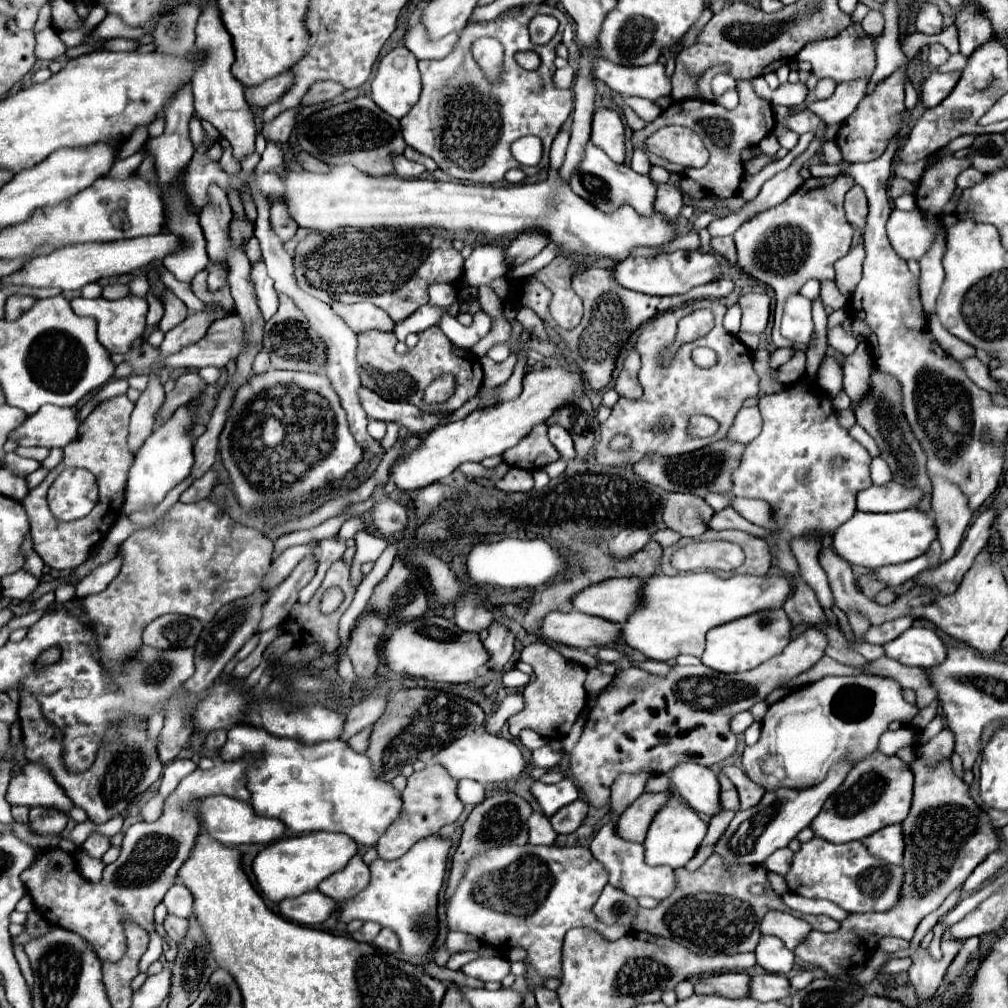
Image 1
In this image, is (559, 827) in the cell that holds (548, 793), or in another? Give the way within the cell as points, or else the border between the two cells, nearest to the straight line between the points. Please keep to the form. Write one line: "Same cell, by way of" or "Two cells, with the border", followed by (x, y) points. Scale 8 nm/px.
Two cells, with the border (550, 819), (563, 806), (583, 798)

